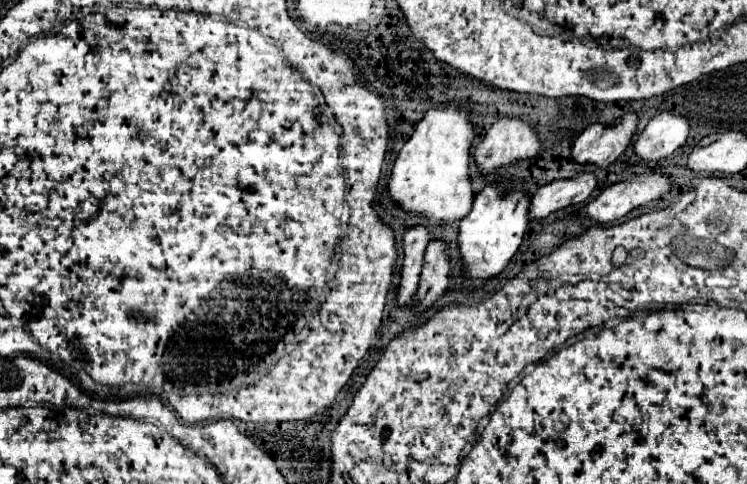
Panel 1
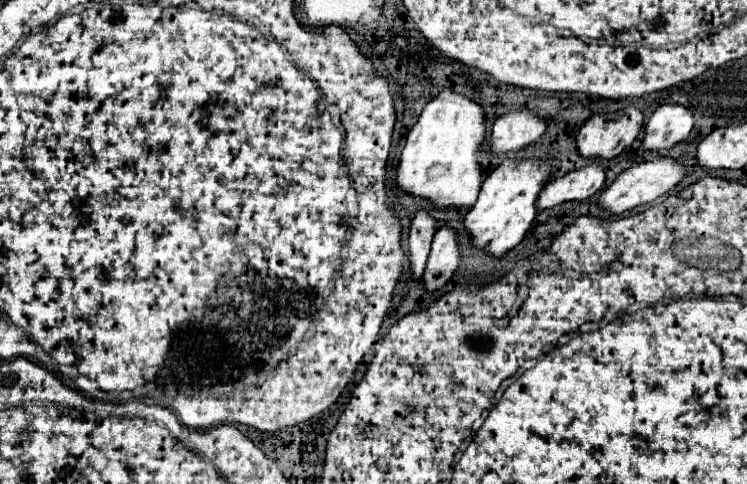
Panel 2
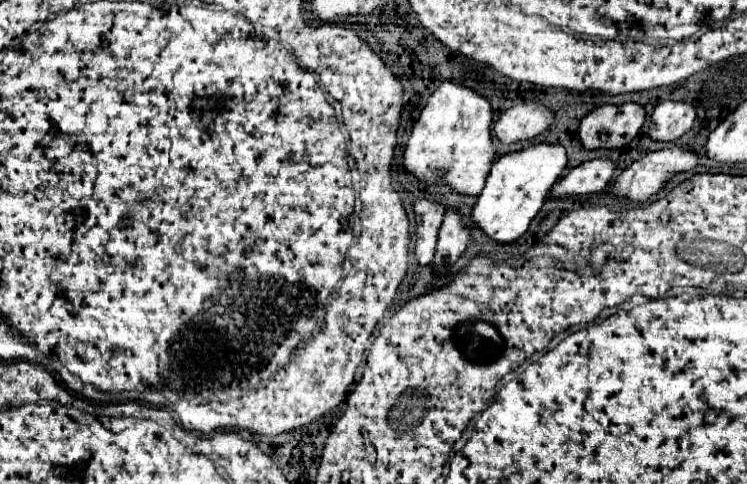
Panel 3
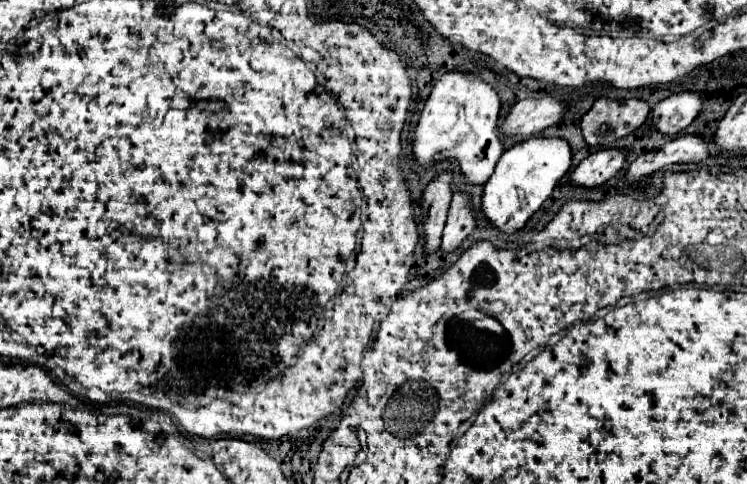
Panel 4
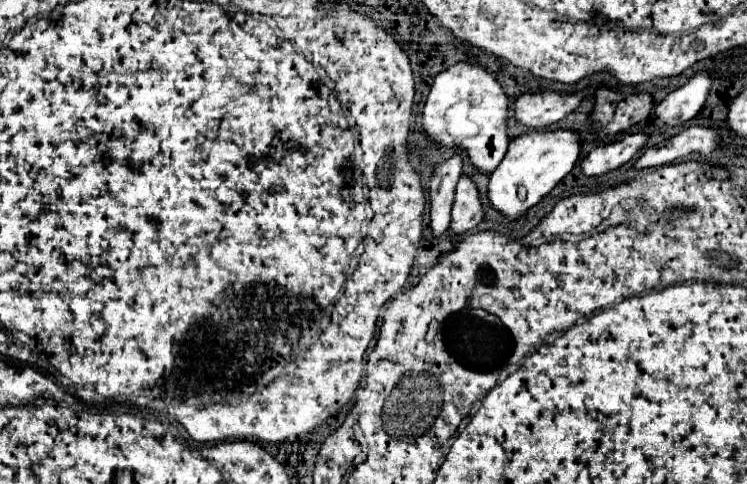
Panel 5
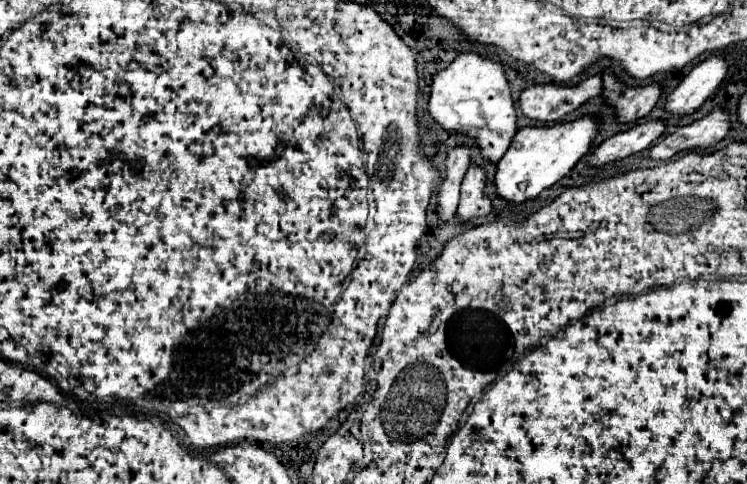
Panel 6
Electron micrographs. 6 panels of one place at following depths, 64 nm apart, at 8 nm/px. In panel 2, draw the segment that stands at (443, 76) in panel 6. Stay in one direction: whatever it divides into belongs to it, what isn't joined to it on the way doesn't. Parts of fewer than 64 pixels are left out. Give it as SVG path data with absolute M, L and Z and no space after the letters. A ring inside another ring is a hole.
M444 88L436 98L432 98L414 128L408 134L406 146L400 154L396 184L414 194L428 198L438 206L470 208L482 186L482 166L480 152L486 138L486 112L484 106L466 98L464 94Z

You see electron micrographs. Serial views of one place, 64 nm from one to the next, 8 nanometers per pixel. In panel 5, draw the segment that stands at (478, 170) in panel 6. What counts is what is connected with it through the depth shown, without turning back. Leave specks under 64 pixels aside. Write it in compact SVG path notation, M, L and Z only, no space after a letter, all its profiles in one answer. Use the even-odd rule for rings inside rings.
M464 174L458 182L458 188L456 188L450 232L462 234L462 232L474 228L482 218L484 218L484 206L480 200L478 186L472 176Z

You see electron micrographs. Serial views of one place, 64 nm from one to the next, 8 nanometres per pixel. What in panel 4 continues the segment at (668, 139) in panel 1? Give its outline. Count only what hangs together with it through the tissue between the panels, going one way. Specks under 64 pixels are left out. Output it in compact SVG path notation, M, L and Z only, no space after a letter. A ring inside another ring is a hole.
M684 90L670 94L652 110L652 122L662 134L680 134L692 124L702 108L702 94L698 90Z

